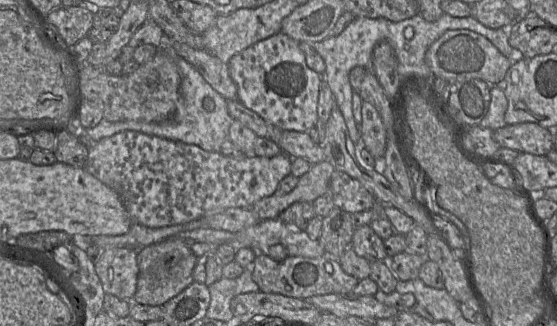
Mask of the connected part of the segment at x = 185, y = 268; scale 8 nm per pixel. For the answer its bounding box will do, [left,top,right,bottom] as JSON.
[132,239,198,306]

